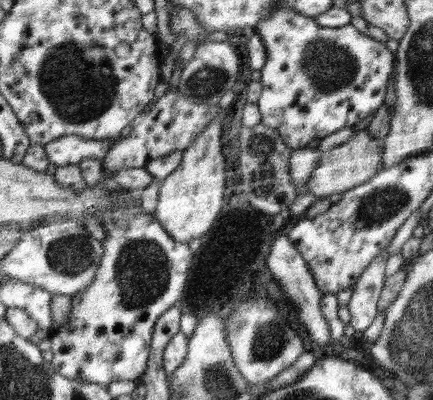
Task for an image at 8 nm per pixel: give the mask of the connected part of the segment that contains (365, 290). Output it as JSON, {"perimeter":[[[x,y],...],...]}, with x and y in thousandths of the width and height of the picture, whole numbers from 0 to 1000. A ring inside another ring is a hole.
{"perimeter":[[[894,623],[885,625],[838,673],[834,690],[813,715],[813,738],[801,760],[818,825],[838,830],[859,805],[873,775],[873,750],[887,718]]]}

